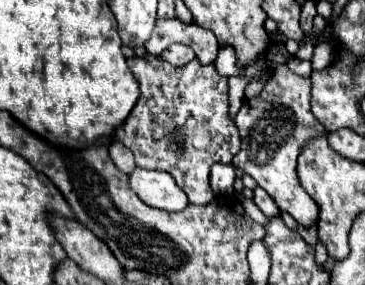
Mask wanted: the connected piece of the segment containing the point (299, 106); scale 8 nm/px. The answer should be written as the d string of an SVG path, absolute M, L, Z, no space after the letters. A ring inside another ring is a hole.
M284 64L278 66L264 90L256 98L244 100L234 122L240 130L242 150L234 156L232 164L250 174L258 186L270 194L280 212L290 214L304 228L316 224L318 206L300 186L296 174L296 160L300 150L310 140L326 134L326 128L310 112L310 78L302 78L290 72Z

